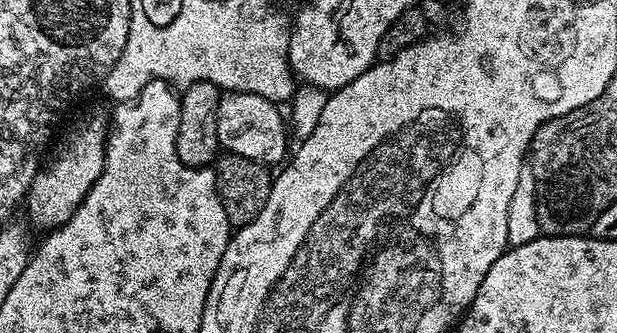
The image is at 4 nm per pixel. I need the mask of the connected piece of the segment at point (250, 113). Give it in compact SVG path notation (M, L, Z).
M244 90L221 93L218 104L218 140L229 154L246 156L246 160L263 162L265 166L275 167L275 162L283 163L289 157L288 138L290 130L286 118L280 115L281 107L257 94L248 94Z

